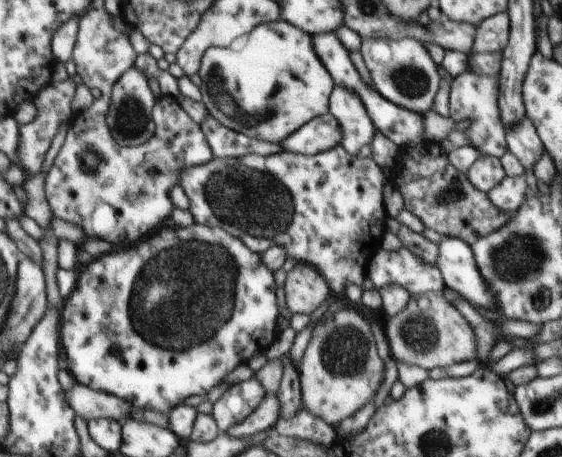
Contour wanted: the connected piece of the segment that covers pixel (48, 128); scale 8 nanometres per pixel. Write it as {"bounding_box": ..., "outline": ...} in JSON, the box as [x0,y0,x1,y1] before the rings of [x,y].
{"bounding_box":[17,77,78,179],"outline":[[[77,77],[68,78],[61,82],[53,83],[44,89],[38,98],[34,100],[38,114],[36,118],[23,126],[19,126],[19,147],[17,162],[28,173],[28,179],[38,175],[40,173],[40,167],[42,167],[42,161],[44,161],[44,155],[46,151],[50,149],[50,143],[54,139],[54,135],[58,133],[58,127],[64,122],[70,122],[72,116],[72,99],[74,99],[74,93],[78,87]]]}

